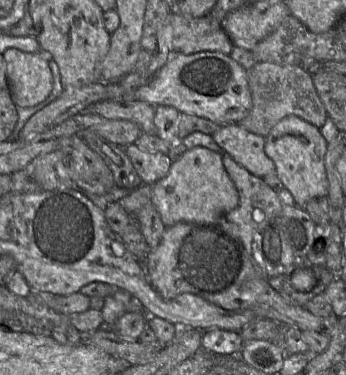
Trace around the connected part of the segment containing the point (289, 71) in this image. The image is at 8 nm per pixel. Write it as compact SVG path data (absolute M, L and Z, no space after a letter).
M258 62L247 70L247 77L252 105L249 114L238 125L254 134L266 138L272 128L289 115L297 116L319 129L329 117L316 91L313 75L300 66Z

